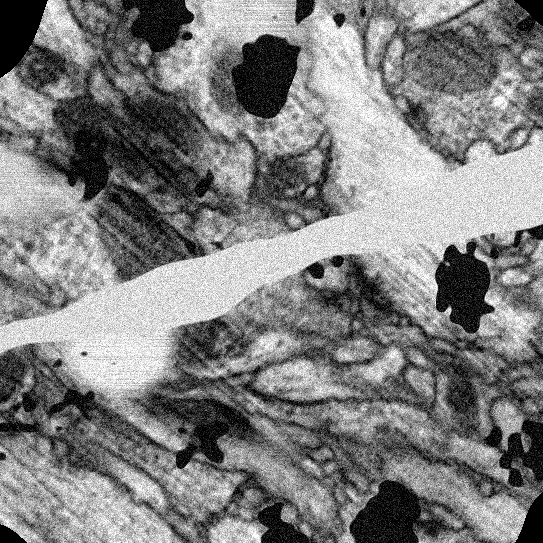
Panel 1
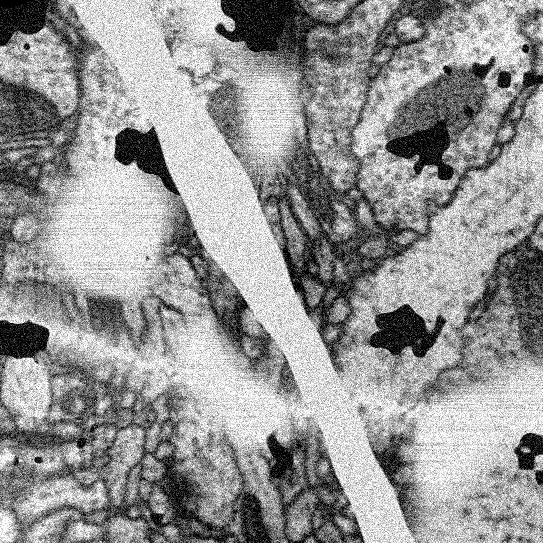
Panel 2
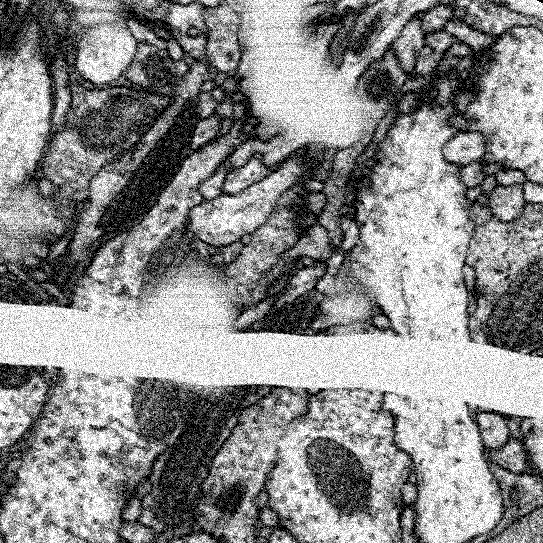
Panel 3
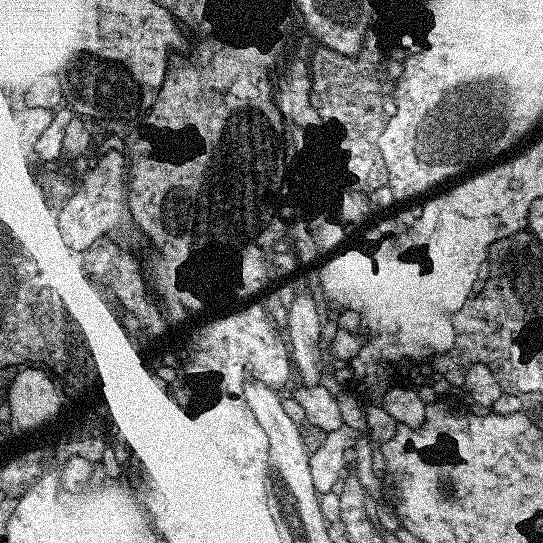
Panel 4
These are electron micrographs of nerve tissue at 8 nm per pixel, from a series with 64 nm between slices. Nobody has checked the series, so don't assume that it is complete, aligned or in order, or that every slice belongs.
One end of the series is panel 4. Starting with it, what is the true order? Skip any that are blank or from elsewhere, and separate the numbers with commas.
4, 2, 3, 1

